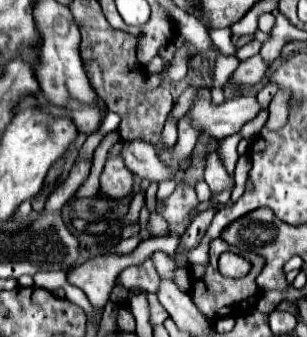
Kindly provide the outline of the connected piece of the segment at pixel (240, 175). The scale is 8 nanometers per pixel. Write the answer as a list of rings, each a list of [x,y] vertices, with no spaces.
[[[241,155],[235,167],[235,187],[231,194],[232,201],[236,202],[243,195],[250,169],[251,163],[250,159],[248,159],[248,155]]]

